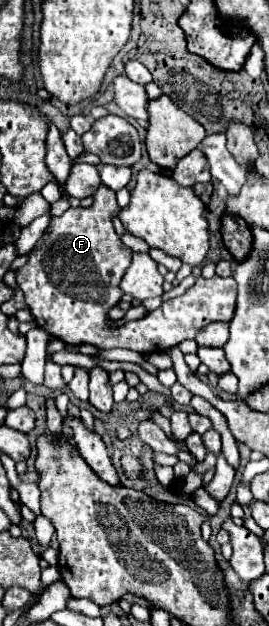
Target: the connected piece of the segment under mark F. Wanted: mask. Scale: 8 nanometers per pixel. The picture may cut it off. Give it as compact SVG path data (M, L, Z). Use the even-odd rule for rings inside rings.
M100 187L94 193L94 205L92 207L80 207L72 205L64 215L52 217L48 229L44 231L42 239L36 243L36 247L30 251L28 261L24 267L16 271L16 283L26 295L26 305L34 315L34 321L40 329L50 333L52 337L68 343L68 345L82 345L90 343L98 349L130 349L130 351L142 351L142 353L154 353L154 351L168 351L174 345L180 345L186 339L194 339L196 333L214 321L230 321L236 307L236 283L232 277L218 277L212 279L196 279L196 285L190 287L182 297L168 299L158 307L156 311L146 313L140 321L128 321L120 327L112 327L112 319L108 317L108 309L116 307L122 299L120 279L126 273L132 253L128 247L122 245L120 235L114 231L112 219L118 215L120 207L116 201L116 193L108 187Z

